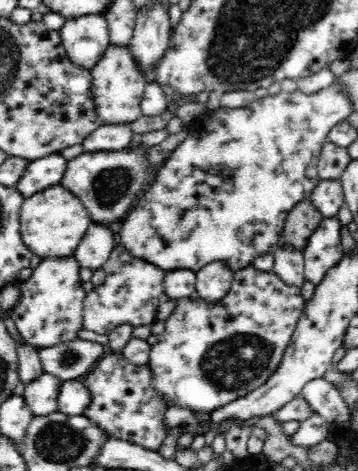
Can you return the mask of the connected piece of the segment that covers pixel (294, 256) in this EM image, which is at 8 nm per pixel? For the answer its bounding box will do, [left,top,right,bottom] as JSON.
[273,245,306,288]

